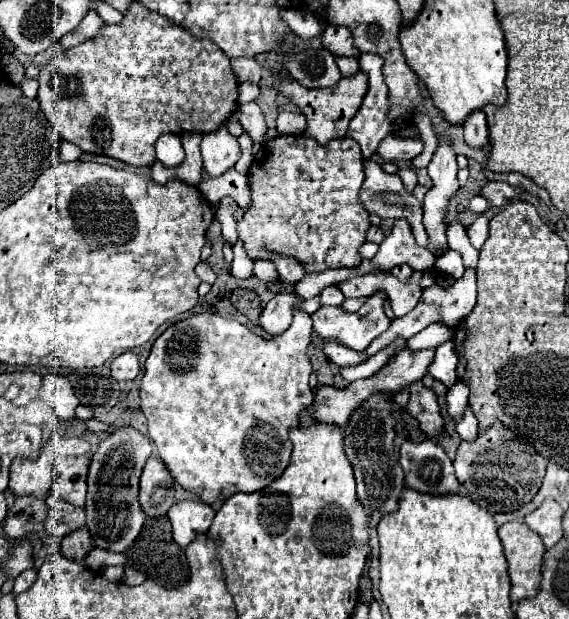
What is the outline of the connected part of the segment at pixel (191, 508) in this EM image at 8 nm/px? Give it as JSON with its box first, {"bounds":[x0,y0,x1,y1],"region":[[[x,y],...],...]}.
{"bounds":[167,500,215,550],"region":[[[183,500],[175,502],[167,514],[173,524],[173,540],[179,544],[179,548],[185,550],[199,534],[209,530],[215,510],[203,502]]]}

